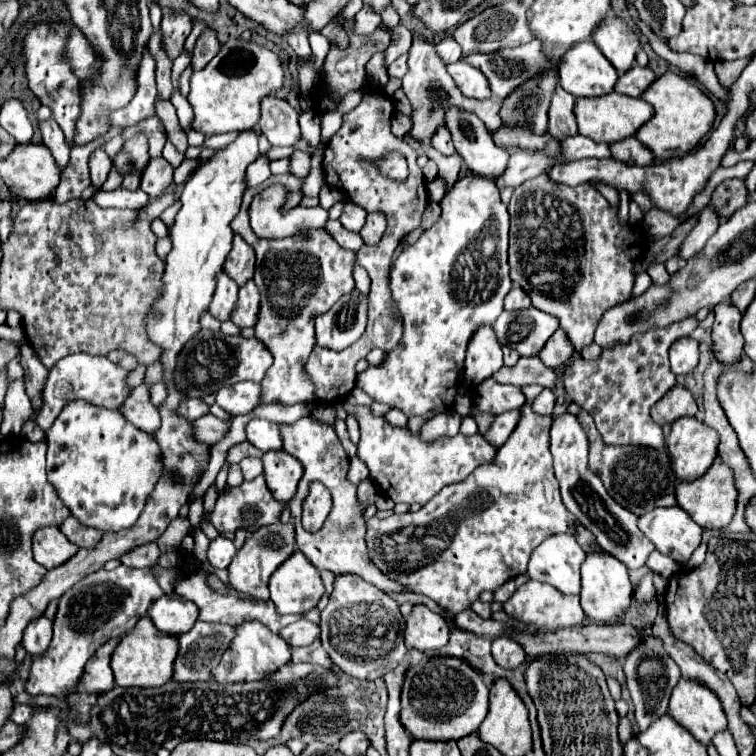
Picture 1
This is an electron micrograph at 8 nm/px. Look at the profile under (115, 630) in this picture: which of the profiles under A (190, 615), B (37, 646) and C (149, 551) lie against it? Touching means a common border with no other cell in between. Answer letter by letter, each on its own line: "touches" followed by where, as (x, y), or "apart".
A: touches (152, 603)
B: touches (49, 644)
C: touches (138, 567)

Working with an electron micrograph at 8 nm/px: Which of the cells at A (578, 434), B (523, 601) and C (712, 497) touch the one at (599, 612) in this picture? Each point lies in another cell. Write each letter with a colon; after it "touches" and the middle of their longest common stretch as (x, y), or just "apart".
A: touches (617, 559)
B: touches (581, 604)
C: apart

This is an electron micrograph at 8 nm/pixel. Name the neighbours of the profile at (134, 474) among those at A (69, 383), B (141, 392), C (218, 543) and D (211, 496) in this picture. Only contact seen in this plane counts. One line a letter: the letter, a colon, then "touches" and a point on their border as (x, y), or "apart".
A: touches (82, 400)
B: touches (132, 423)
C: apart
D: apart

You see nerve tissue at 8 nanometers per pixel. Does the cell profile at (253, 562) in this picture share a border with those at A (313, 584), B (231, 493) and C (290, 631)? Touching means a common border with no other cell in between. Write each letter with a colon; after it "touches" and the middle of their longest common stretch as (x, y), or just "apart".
A: touches (275, 570)
B: touches (263, 526)
C: apart

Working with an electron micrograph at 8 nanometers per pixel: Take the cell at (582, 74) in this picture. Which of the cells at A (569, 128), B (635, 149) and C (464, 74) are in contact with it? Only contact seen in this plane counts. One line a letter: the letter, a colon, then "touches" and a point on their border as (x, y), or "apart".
A: touches (566, 91)
B: apart
C: apart

